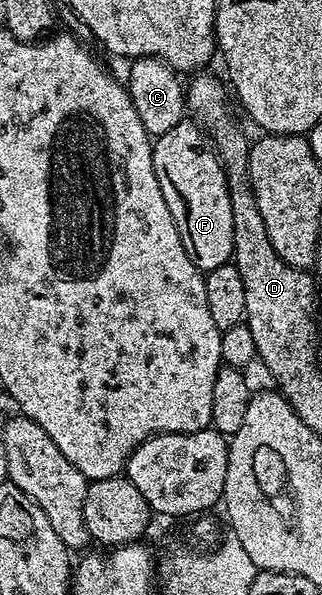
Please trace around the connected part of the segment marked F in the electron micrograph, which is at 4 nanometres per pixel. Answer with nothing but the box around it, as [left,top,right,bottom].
[152,122,234,272]

